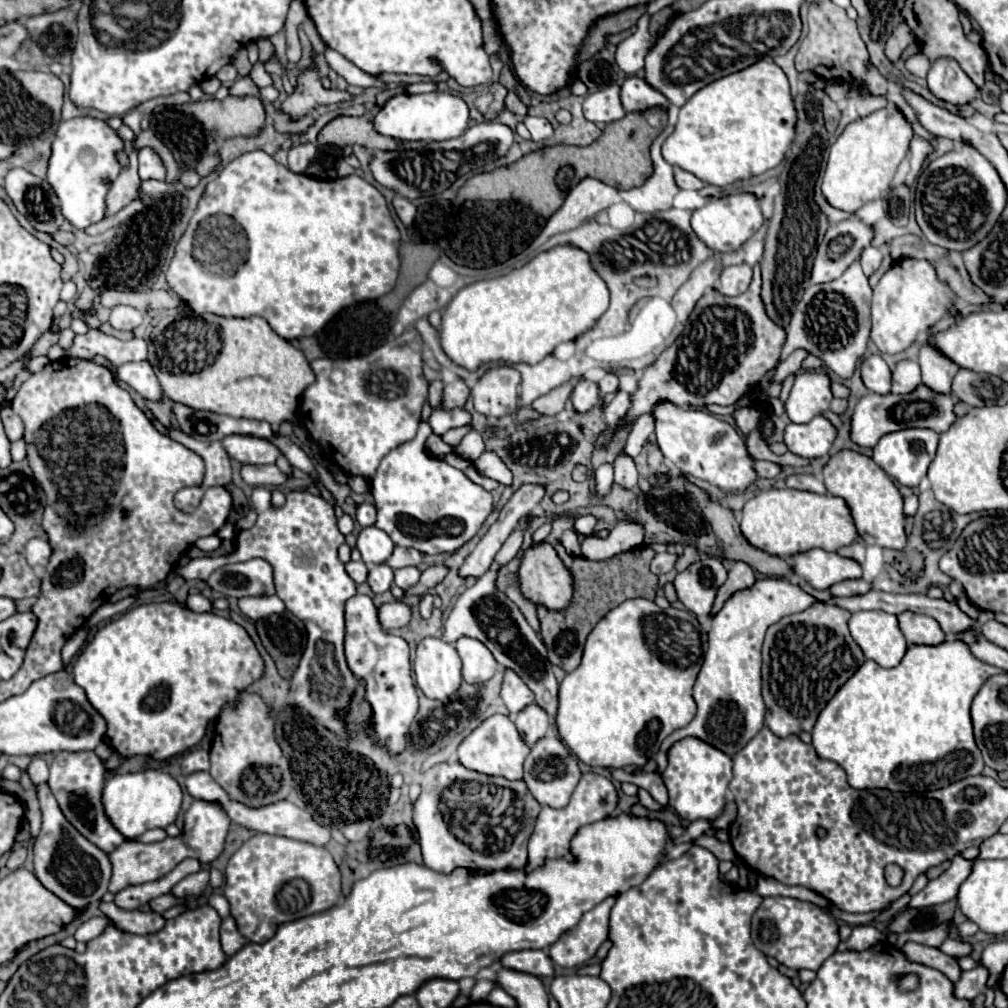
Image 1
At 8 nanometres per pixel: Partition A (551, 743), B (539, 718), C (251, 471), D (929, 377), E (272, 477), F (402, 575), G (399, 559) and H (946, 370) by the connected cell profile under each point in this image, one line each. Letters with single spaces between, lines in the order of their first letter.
A
B
C E
D H
F
G

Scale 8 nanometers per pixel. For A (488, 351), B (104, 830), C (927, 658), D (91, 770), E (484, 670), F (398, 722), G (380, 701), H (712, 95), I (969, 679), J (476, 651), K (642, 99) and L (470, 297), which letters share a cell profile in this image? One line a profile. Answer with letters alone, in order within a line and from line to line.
A L
B D
C I
E J
F G
H
K

